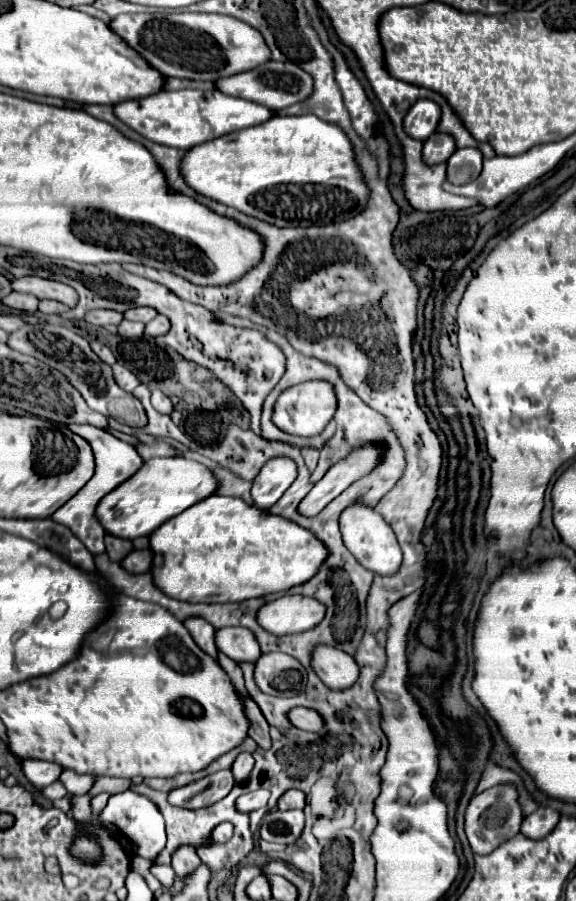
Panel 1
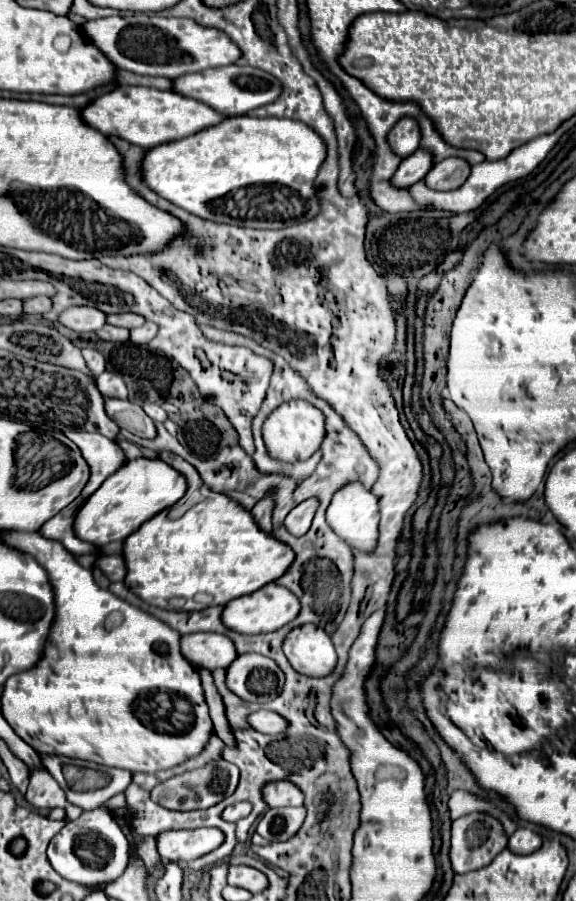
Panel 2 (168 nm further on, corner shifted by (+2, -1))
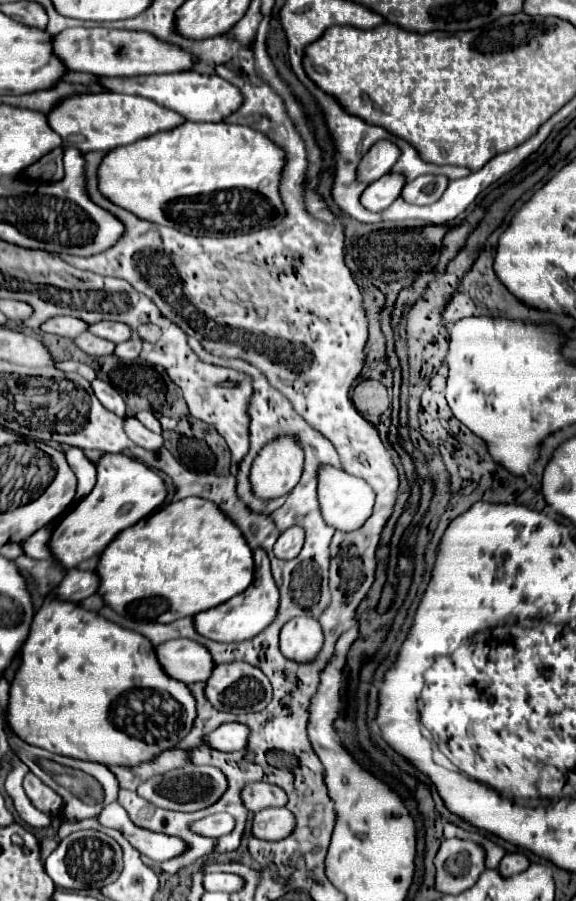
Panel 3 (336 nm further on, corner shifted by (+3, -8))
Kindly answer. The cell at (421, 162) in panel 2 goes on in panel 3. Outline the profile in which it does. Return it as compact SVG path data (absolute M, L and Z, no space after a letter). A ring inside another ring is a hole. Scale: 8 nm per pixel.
M385 175L363 191L361 205L373 213L381 213L399 197L403 185L405 179L401 175Z

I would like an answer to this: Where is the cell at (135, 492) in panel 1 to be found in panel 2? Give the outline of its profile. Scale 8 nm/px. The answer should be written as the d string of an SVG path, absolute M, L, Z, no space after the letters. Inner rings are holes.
M158 458L128 460L122 470L106 478L106 482L84 502L78 510L74 532L78 538L84 538L96 546L106 546L116 540L124 542L146 520L154 518L168 506L174 506L186 494L186 486L186 478Z

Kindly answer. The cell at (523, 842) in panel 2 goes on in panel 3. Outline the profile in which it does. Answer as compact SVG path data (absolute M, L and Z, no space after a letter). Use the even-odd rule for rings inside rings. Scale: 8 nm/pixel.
M509 853L509 855L505 855L501 859L499 873L503 877L513 877L517 873L523 873L527 867L529 867L529 861L527 861L527 857L523 853Z

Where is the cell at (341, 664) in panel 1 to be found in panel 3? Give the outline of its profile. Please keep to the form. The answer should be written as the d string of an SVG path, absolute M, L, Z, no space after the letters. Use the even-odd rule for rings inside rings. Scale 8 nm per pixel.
M295 617L281 627L281 651L293 661L311 661L323 645L323 631L313 617Z

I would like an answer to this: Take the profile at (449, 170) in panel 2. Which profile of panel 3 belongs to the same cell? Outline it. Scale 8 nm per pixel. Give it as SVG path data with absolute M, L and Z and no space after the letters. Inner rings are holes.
M421 175L421 177L405 183L405 187L401 189L401 199L409 201L413 205L435 203L443 195L447 183L449 181L443 175Z

